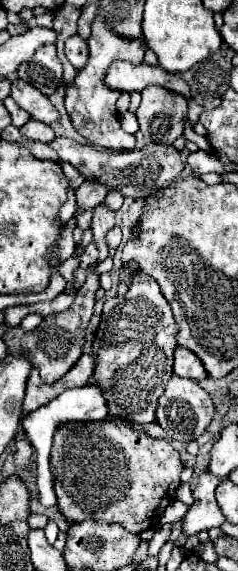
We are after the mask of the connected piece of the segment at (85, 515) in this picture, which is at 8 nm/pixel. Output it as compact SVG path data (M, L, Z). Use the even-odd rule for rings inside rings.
M104 419L104 421L76 421L62 423L52 441L50 467L54 475L54 491L58 497L58 511L72 523L84 519L120 523L130 533L152 529L160 523L164 509L176 499L180 485L180 453L164 439L152 439L144 431L134 431L128 421Z

